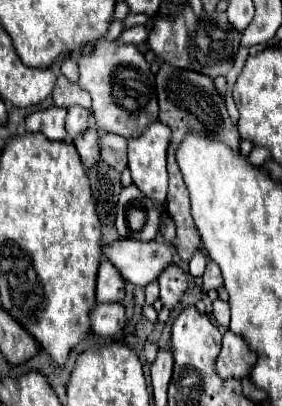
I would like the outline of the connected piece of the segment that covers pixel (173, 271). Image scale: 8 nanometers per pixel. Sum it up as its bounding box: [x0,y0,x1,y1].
[158,263,188,309]

